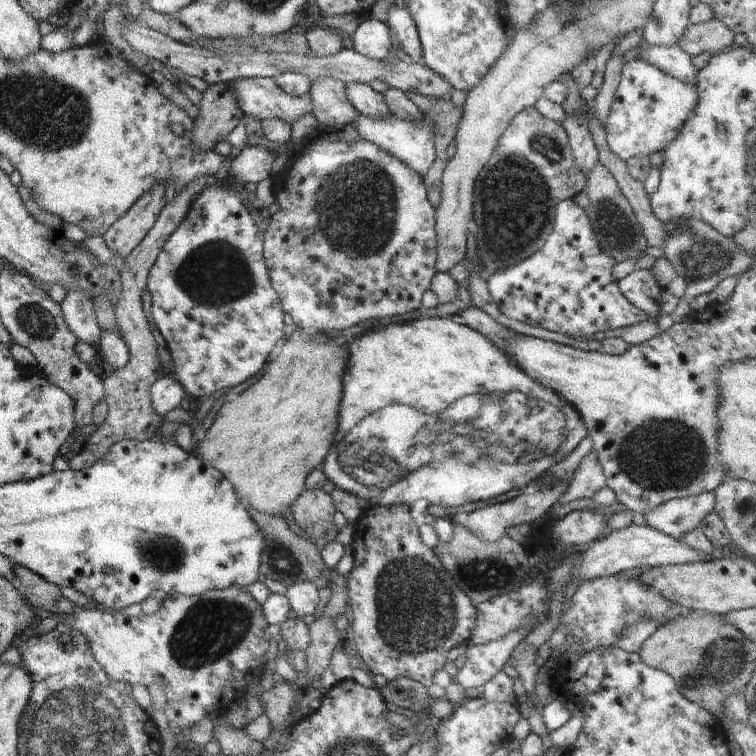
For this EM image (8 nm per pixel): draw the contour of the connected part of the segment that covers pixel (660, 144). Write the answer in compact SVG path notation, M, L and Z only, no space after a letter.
M632 57L623 64L621 81L614 92L614 102L605 122L606 140L610 150L622 160L634 156L648 156L664 152L684 122L692 116L698 102L695 84L674 78L661 69Z

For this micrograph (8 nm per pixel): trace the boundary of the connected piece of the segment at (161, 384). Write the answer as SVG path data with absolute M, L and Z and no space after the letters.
M168 372L152 384L150 394L152 394L152 406L156 414L162 417L170 410L180 407L180 402L187 397L185 388Z

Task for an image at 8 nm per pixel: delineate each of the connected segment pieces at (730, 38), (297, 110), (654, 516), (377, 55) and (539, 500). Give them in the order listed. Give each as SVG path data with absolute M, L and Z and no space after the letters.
M714 19L704 24L690 23L676 45L691 57L702 52L716 54L735 45L735 36L722 22Z
M242 78L233 82L233 89L245 118L258 118L261 121L278 118L292 123L312 110L310 93L296 98L286 94L271 78Z
M705 492L698 496L672 498L668 502L654 506L646 518L646 525L652 530L682 540L686 532L692 532L713 512L715 507L714 492Z
M370 17L348 37L348 46L368 58L386 60L392 52L389 28L386 23Z
M563 482L562 484L558 484L558 486L544 486L544 488L541 488L534 494L527 495L523 493L508 501L492 504L481 509L476 509L473 512L468 513L468 518L466 524L464 525L468 528L468 530L470 530L470 532L472 532L472 534L474 534L474 536L478 536L480 540L500 540L507 534L506 530L510 528L510 526L514 526L515 524L531 525L532 522L540 520L546 512L551 510L554 502L562 496L562 493L565 492L567 487L568 482Z

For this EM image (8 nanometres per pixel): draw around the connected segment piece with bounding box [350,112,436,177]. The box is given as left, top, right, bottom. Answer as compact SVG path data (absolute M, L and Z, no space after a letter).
M356 112L350 126L356 130L359 139L372 141L384 152L398 158L400 162L404 162L408 168L412 168L416 174L420 174L422 177L434 162L436 156L434 132L432 132L430 122L426 118L422 118L420 122L414 122L414 120L402 120L401 117L393 115L372 118L372 116L364 116L364 114Z

